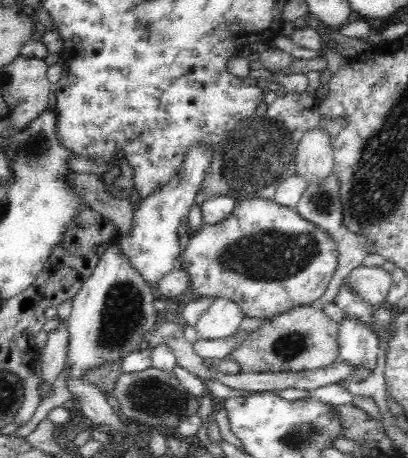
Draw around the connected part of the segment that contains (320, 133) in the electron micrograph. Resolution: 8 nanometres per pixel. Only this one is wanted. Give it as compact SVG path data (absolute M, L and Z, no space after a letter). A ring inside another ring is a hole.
M320 128L306 131L301 137L297 152L295 173L303 175L308 183L321 182L332 175L333 150L331 147L331 139L326 134L326 131L320 130Z

